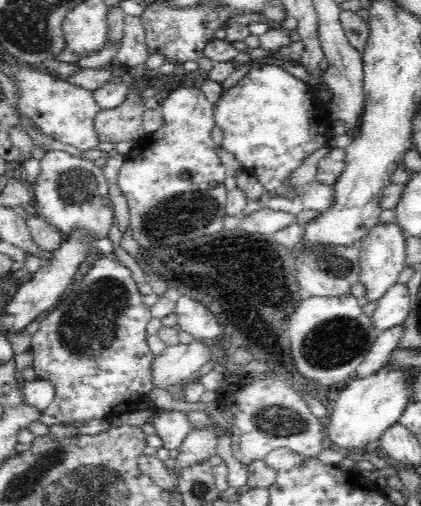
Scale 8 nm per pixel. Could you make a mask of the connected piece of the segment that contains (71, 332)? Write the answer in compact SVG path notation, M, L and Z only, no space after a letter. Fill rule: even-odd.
M101 255L83 277L80 288L69 290L57 309L43 318L31 337L32 363L39 379L52 381L56 394L52 404L42 411L40 421L47 426L67 421L109 419L122 409L132 408L147 397L154 387L152 363L156 358L148 346L146 327L152 318L150 309L142 301L139 285L131 278L131 271L110 255Z

